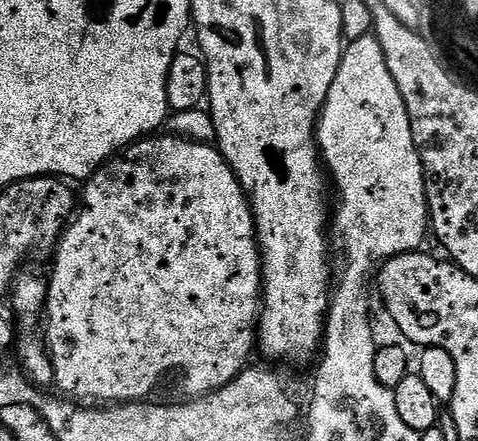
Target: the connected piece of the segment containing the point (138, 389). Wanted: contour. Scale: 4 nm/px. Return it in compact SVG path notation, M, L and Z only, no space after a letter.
M154 134L131 144L121 154L111 156L85 181L86 193L83 196L81 193L81 207L66 225L53 253L54 273L51 271L48 276L50 292L46 295L44 309L46 343L54 363L57 391L78 402L89 402L94 406L146 402L169 372L182 372L182 380L191 397L209 396L217 388L228 386L241 376L251 363L250 355L256 352L256 329L262 307L262 252L246 191L214 144L197 144L182 136L162 135Z

